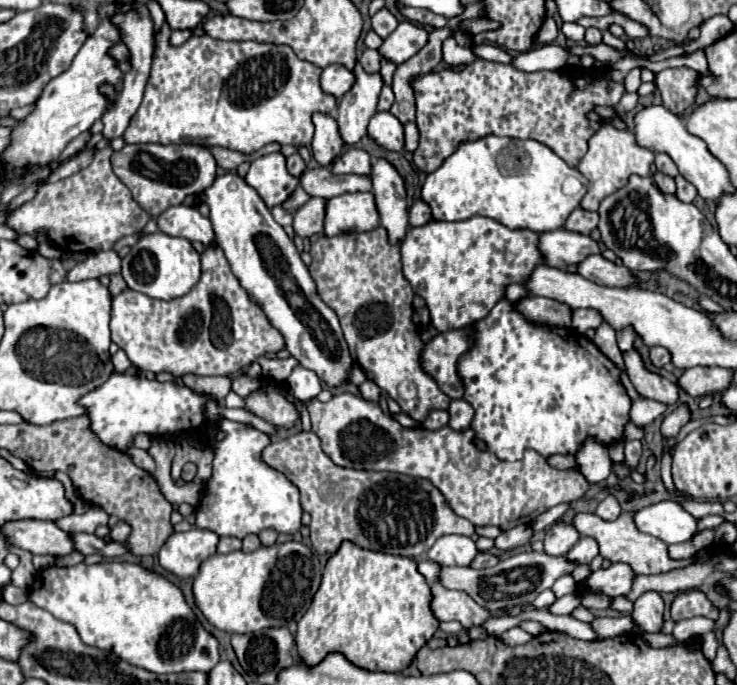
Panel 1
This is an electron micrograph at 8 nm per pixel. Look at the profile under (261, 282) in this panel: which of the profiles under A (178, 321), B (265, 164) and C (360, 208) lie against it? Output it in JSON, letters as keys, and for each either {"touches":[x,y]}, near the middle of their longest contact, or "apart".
{"A":{"touches":[249,294]},"B":{"touches":[257,193]},"C":"apart"}

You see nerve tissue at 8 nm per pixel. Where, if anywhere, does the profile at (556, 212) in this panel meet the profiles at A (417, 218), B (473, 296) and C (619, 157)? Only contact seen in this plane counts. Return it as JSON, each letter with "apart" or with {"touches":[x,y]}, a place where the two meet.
{"A":{"touches":[429,207]},"B":{"touches":[489,218]},"C":{"touches":[588,184]}}

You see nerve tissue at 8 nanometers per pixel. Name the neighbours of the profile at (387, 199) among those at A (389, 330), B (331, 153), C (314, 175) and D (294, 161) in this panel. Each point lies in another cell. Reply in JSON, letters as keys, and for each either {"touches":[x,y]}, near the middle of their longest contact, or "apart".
{"A":{"touches":[388,233]},"B":"apart","C":{"touches":[371,183]},"D":"apart"}

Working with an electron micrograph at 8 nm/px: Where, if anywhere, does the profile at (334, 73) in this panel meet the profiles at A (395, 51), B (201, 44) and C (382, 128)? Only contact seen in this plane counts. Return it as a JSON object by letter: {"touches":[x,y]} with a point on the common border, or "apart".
{"A":"apart","B":{"touches":[323,89]},"C":"apart"}

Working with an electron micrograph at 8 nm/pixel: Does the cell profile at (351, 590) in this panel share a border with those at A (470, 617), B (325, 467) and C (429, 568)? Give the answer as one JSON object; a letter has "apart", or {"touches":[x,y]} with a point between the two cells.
{"A":{"touches":[431,603]},"B":{"touches":[373,550]},"C":{"touches":[422,574]}}

